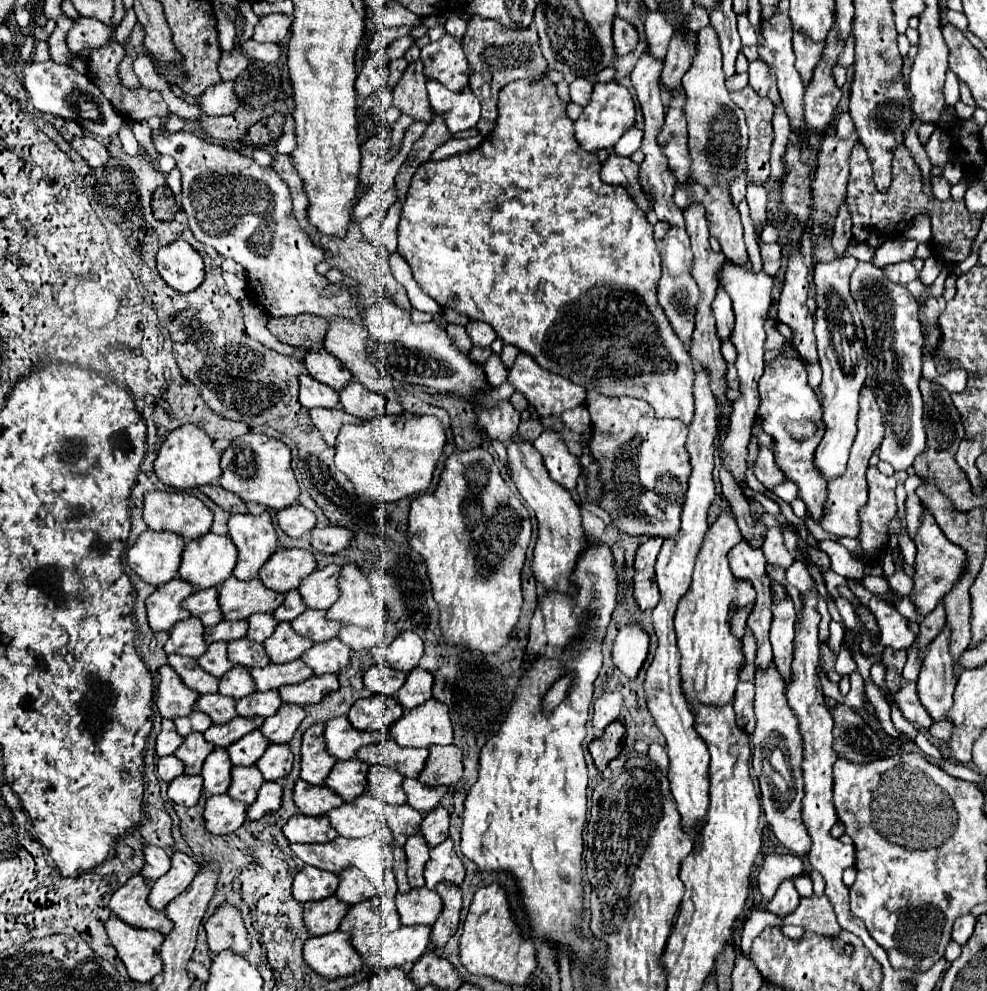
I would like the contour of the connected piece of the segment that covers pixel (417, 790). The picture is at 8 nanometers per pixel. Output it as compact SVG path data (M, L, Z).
M407 777L403 781L403 789L407 793L407 803L411 807L415 807L421 815L427 815L433 807L437 807L441 797L447 793L445 785L427 787L427 785L421 785L417 779L411 779L411 777Z

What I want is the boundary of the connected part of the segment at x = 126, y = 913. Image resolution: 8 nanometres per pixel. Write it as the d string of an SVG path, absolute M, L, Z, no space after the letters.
M133 875L119 891L113 893L109 909L127 925L137 929L153 929L167 935L173 929L163 911L155 911L147 903L149 887L141 875Z

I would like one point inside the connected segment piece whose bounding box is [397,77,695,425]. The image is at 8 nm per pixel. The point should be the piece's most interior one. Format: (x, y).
(520, 233)

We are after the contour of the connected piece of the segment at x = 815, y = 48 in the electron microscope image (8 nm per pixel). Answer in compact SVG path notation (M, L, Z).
M795 33L793 35L793 51L797 55L795 67L797 67L797 71L799 71L799 75L801 75L801 79L803 79L805 85L813 77L813 69L815 69L815 65L821 59L823 47L825 47L825 41L813 43L813 39L809 39L803 33Z

